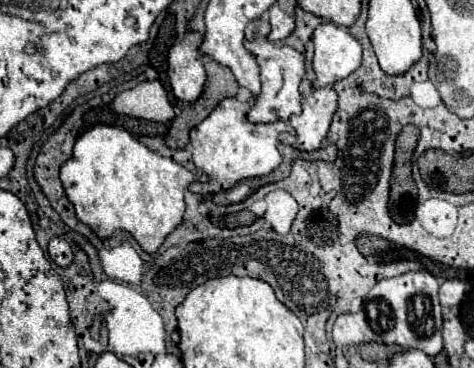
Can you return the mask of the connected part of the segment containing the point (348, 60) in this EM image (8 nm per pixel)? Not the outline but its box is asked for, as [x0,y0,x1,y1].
[314,22,362,87]

